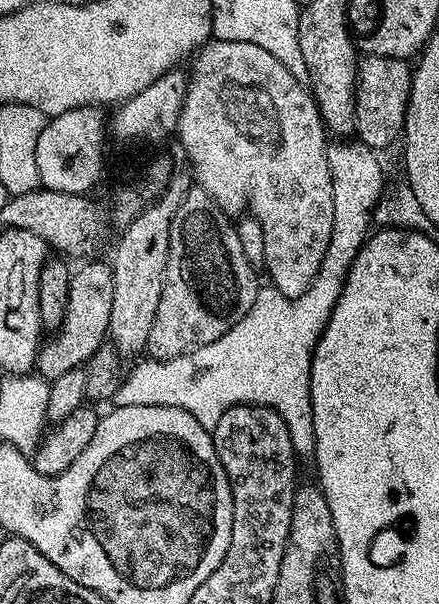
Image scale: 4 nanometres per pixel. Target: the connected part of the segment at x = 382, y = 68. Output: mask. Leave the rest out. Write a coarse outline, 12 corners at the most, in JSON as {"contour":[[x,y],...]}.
{"contour":[[364,56],[354,136],[373,150],[400,140],[413,69]]}

